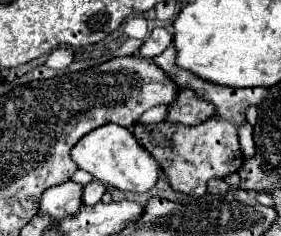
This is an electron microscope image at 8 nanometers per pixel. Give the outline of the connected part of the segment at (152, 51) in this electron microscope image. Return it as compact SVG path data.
M155 28L155 30L151 32L151 36L141 44L139 56L153 60L153 58L157 58L169 44L171 44L171 34L167 32L167 28Z

